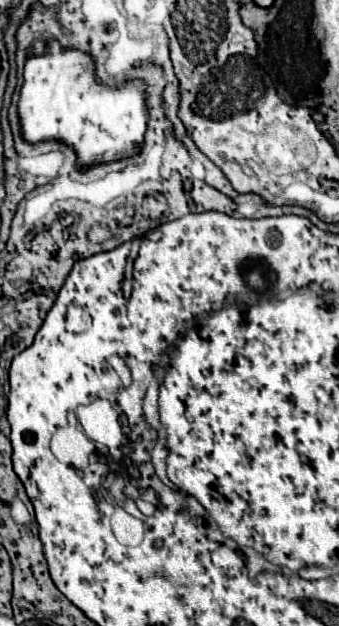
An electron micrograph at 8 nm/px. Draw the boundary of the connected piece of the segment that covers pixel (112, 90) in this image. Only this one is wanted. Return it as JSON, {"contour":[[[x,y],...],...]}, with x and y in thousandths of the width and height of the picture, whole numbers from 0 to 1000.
{"contour":[[[171,64],[136,70],[124,86],[94,86],[77,93],[71,102],[71,134],[59,141],[53,160],[53,185],[59,185],[59,208],[65,224],[83,230],[130,227],[130,224],[171,224],[224,243],[224,265],[236,275],[342,252],[383,252],[413,246],[425,233],[425,211],[437,204],[437,169],[431,169],[431,134],[419,128],[372,128],[354,137],[289,134],[283,128],[283,102],[277,89],[189,77]]]}

